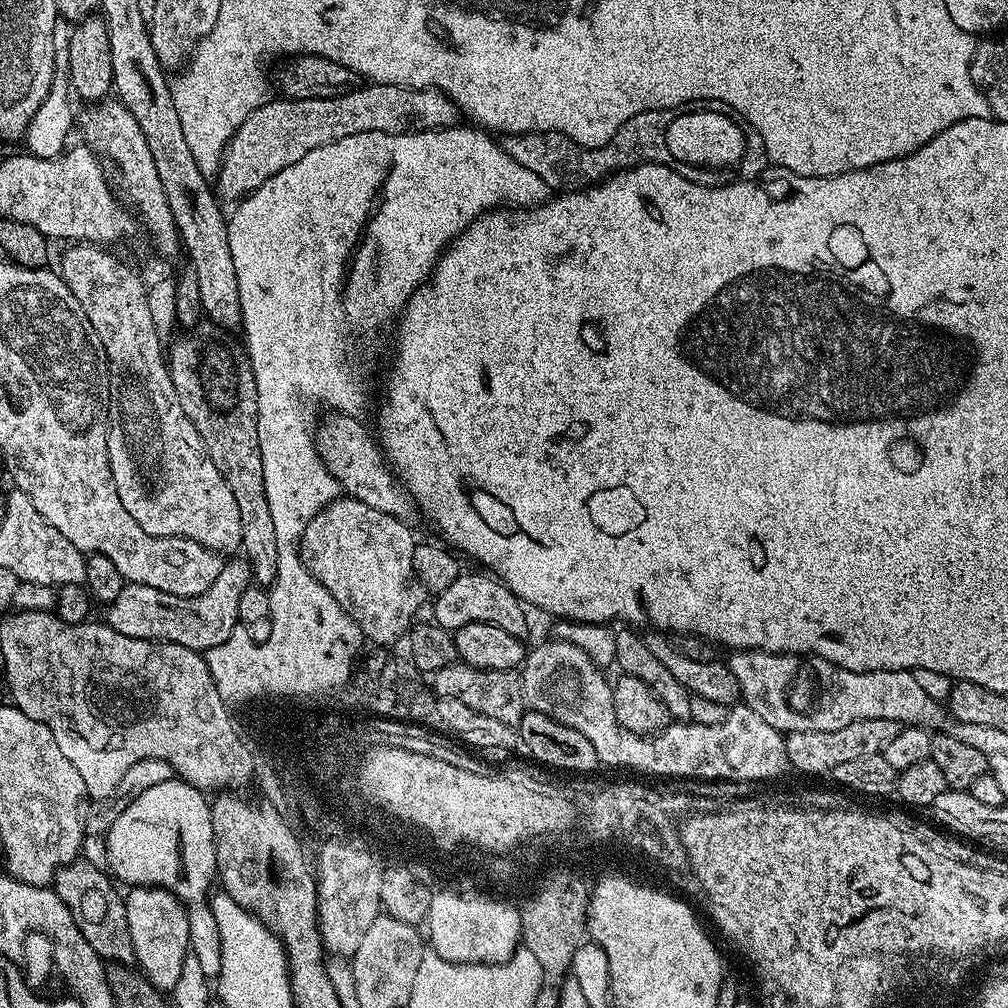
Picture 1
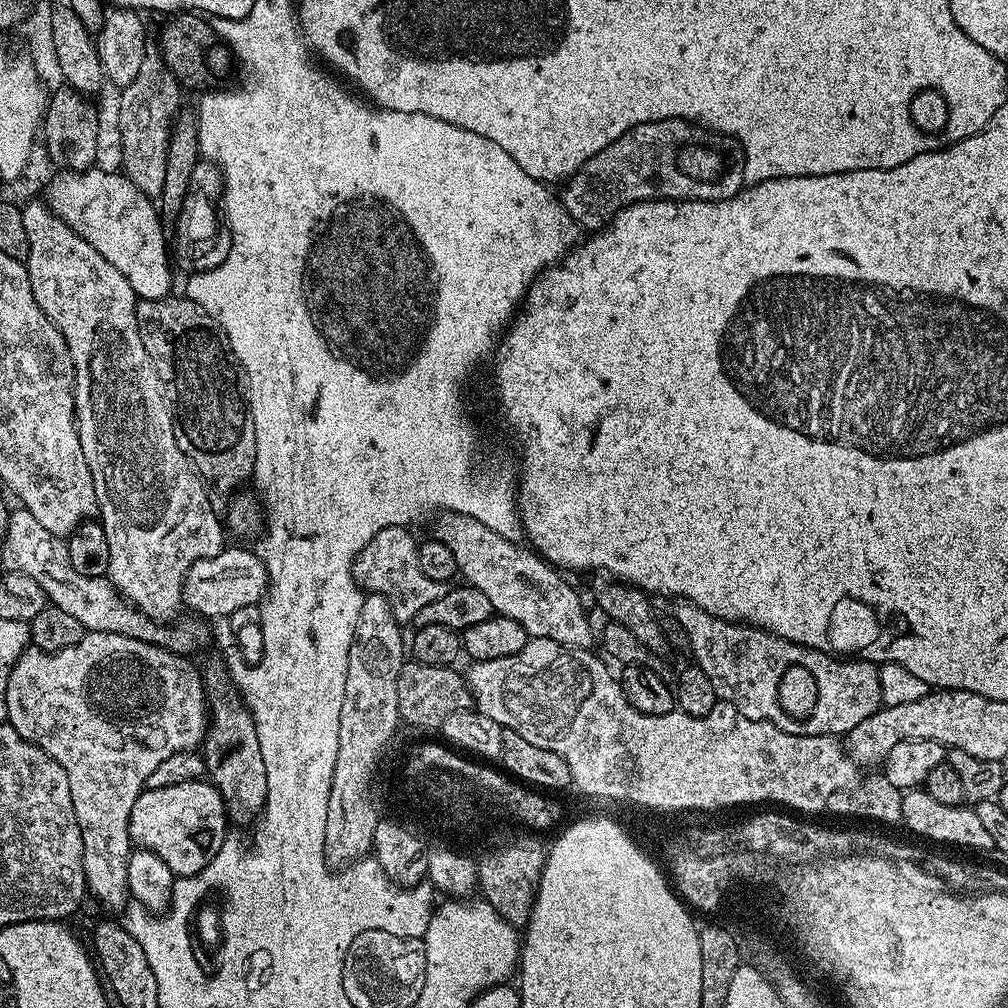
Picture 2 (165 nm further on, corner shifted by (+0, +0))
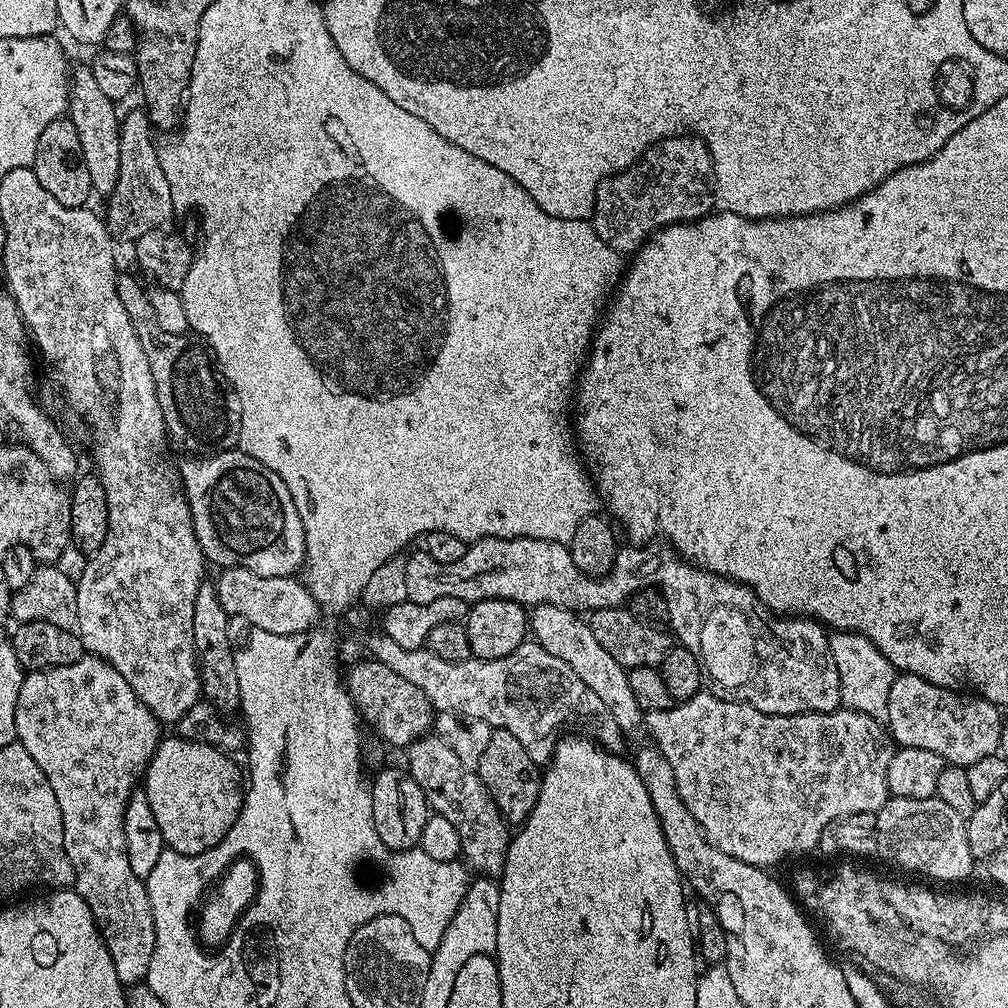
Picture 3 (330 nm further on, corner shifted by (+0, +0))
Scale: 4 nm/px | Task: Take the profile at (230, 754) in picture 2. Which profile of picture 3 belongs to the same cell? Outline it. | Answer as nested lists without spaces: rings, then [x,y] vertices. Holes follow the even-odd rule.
[[[201,583],[194,598],[194,646],[196,664],[200,668],[200,691],[203,699],[213,704],[218,712],[225,714],[235,713],[240,706],[236,652],[232,648],[231,638],[230,617],[222,602],[218,602],[215,583]]]

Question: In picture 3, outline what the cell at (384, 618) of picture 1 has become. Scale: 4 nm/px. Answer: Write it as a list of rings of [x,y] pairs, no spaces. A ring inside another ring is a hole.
[[[519,536],[518,538],[486,538],[485,540],[474,540],[469,543],[466,554],[462,554],[462,558],[458,558],[458,562],[446,562],[445,564],[442,562],[434,562],[434,558],[430,558],[430,554],[416,550],[413,551],[414,554],[412,557],[409,555],[404,561],[404,565],[406,566],[407,600],[415,604],[425,604],[426,602],[434,602],[434,598],[462,598],[471,606],[480,600],[502,598],[503,600],[513,600],[525,606],[553,604],[554,606],[568,608],[574,613],[591,614],[603,608],[619,608],[625,602],[631,601],[632,596],[638,590],[642,590],[643,588],[656,588],[666,598],[668,620],[670,621],[670,625],[672,624],[673,629],[671,628],[671,631],[674,633],[675,639],[699,657],[699,661],[703,665],[703,675],[706,677],[707,683],[712,683],[713,686],[711,685],[711,687],[715,689],[719,695],[723,696],[725,700],[736,700],[740,704],[749,704],[758,710],[762,710],[766,714],[774,714],[775,716],[793,716],[794,714],[802,714],[803,712],[834,712],[837,708],[841,707],[838,670],[836,669],[834,658],[828,649],[829,633],[826,631],[825,625],[811,618],[770,618],[763,602],[761,602],[745,584],[740,584],[737,580],[728,580],[724,576],[719,576],[714,572],[708,572],[705,568],[698,568],[694,564],[689,564],[687,560],[677,555],[667,543],[652,542],[644,547],[628,547],[632,548],[621,547],[619,551],[617,551],[616,557],[614,558],[614,566],[604,577],[588,576],[578,566],[574,566],[574,558],[568,553],[568,545],[550,542],[542,538],[522,538]]]

